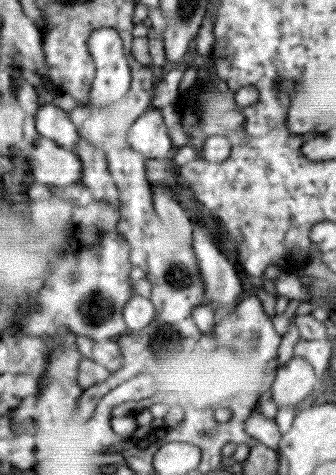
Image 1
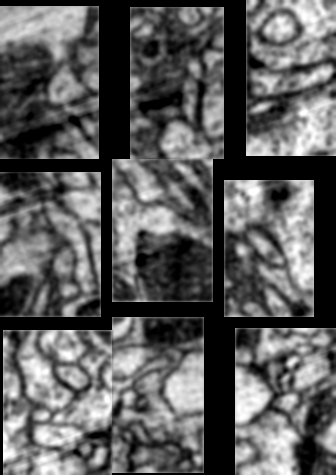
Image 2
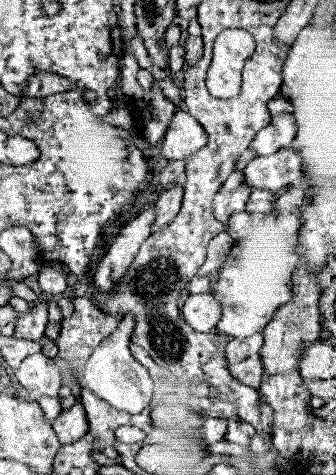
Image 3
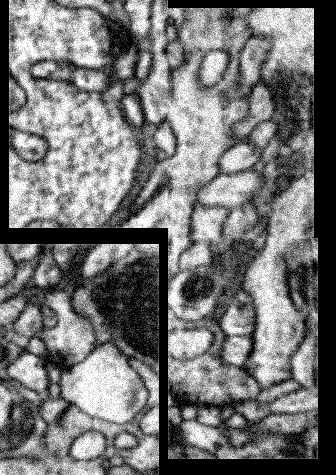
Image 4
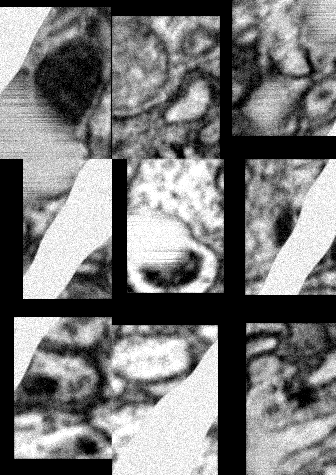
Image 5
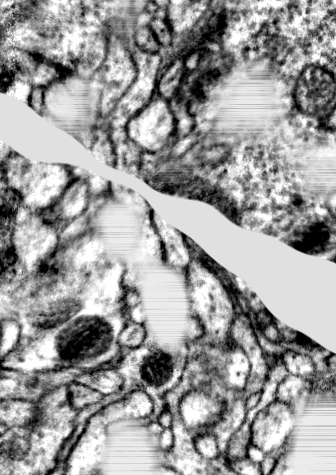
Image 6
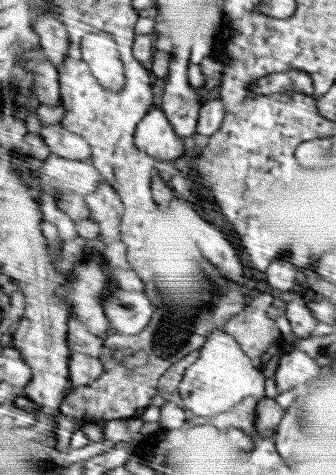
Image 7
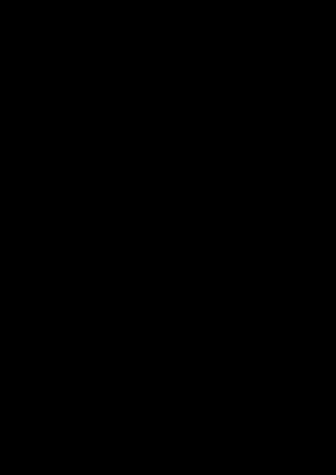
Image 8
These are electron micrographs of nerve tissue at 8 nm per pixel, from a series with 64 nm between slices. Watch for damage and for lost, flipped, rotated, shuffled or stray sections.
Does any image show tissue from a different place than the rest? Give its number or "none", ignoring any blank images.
5

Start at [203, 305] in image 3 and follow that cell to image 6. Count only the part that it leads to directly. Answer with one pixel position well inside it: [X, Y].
[133, 336]

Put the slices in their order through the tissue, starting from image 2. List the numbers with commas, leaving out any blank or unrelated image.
2, 4, 7, 3, 1, 6

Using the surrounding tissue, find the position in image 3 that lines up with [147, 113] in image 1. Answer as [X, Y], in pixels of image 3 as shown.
[188, 113]

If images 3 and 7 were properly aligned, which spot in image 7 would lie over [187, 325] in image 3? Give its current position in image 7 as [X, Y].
[148, 325]

